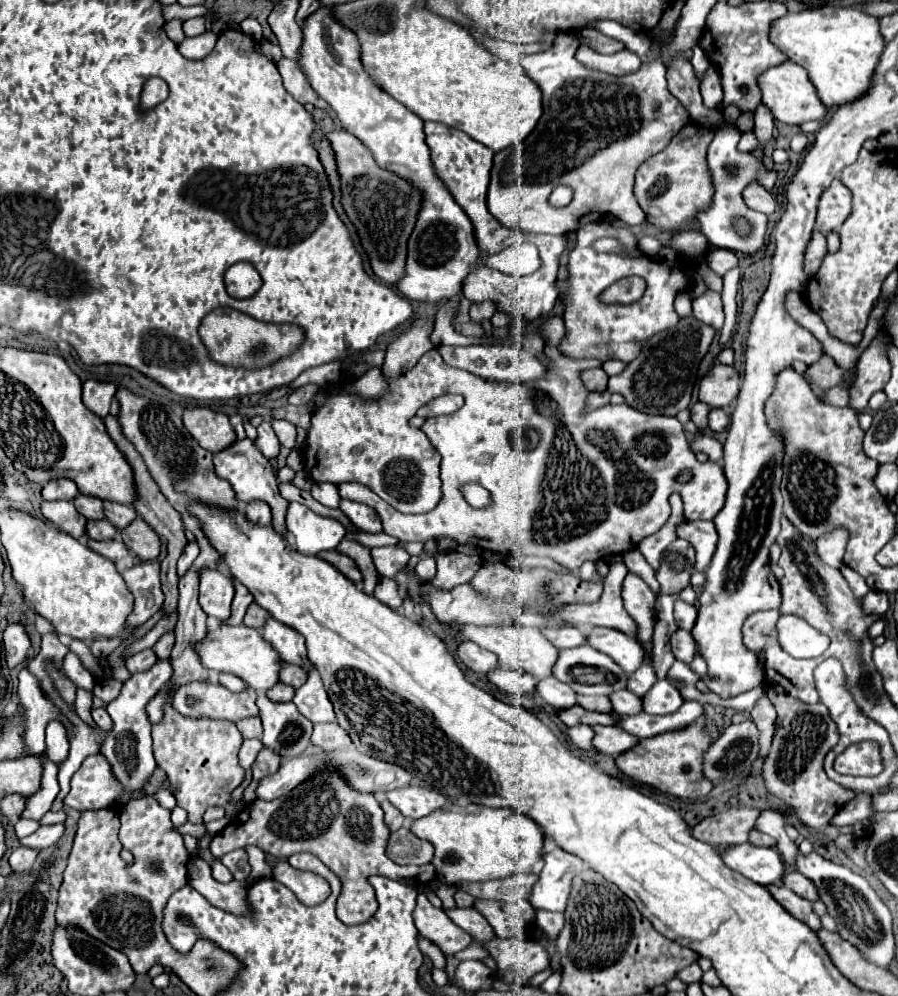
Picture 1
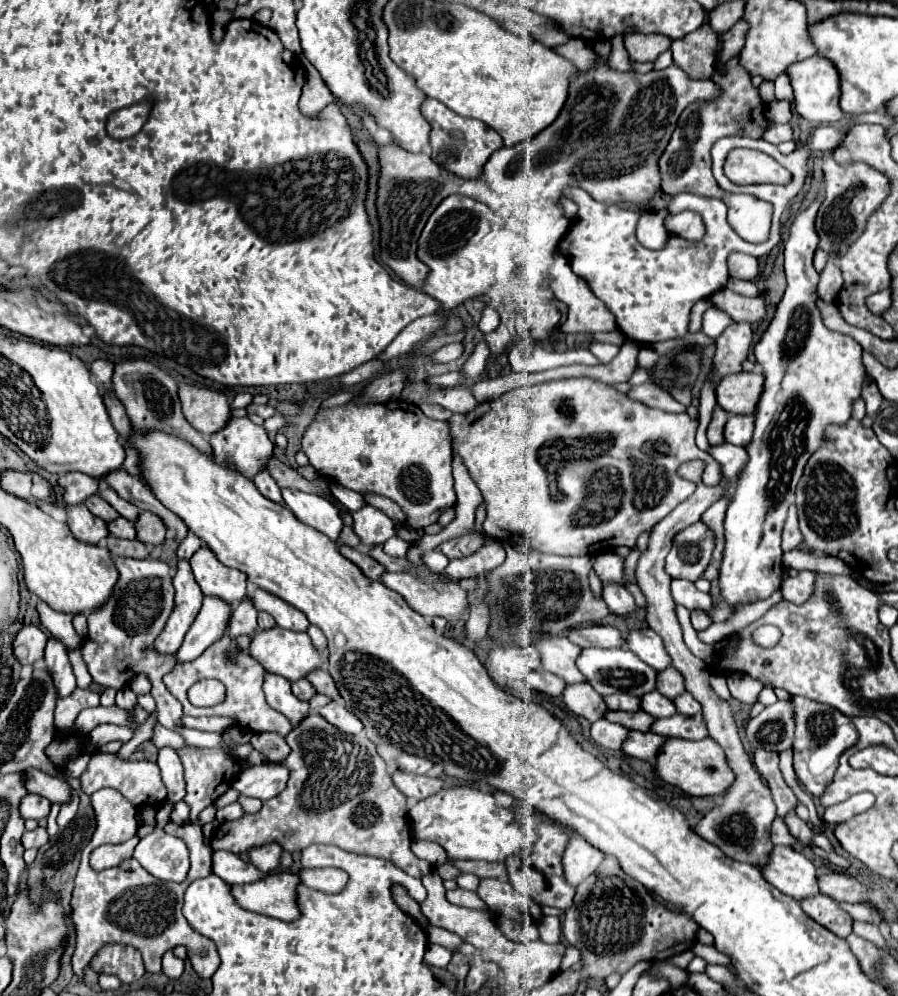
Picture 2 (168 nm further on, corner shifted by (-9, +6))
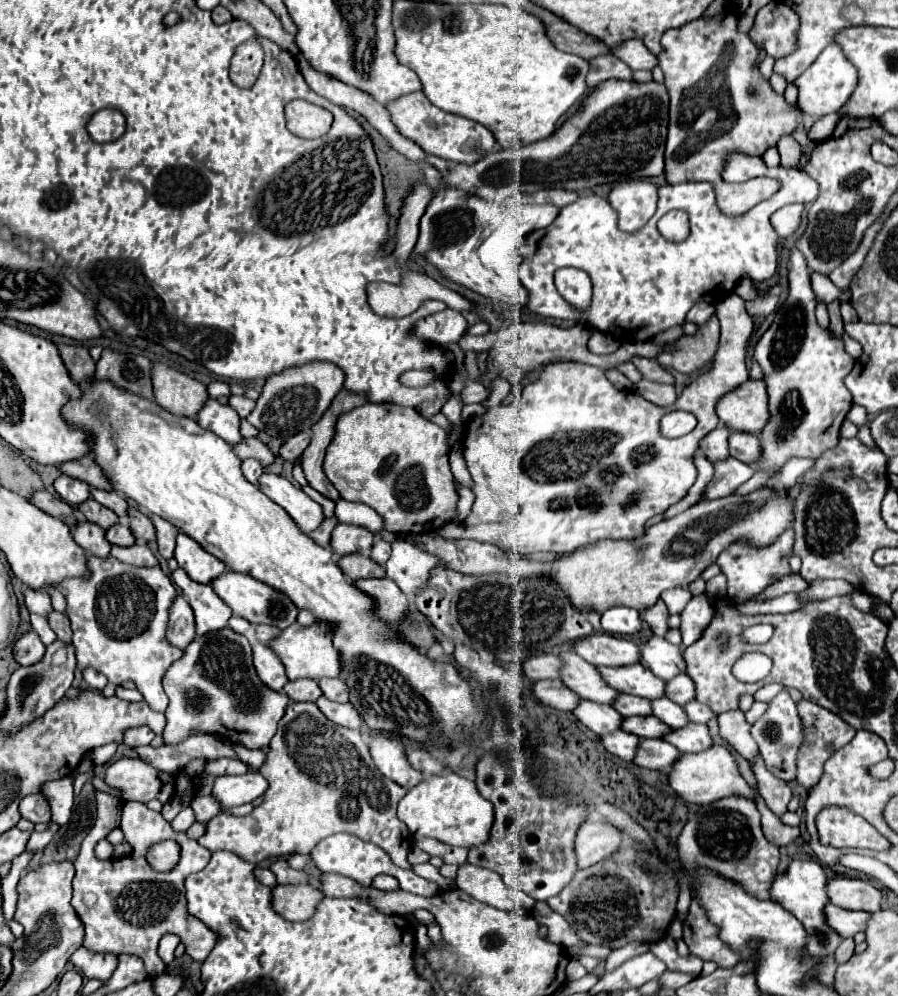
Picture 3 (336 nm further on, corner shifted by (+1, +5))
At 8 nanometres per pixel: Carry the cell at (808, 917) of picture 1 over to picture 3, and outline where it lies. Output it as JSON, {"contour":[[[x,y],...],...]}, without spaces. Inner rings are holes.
{"contour":[[[834,904],[824,906],[824,914],[826,914],[828,926],[832,926],[832,930],[840,934],[840,938],[848,938],[848,936],[854,936],[856,932],[862,932],[870,916],[866,912],[852,912]]]}

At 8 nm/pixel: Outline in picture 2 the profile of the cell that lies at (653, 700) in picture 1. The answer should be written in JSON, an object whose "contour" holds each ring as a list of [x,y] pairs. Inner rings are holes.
{"contour":[[[688,691],[682,693],[682,697],[674,699],[674,703],[678,705],[678,713],[682,713],[682,715],[696,715],[702,711],[702,705]]]}

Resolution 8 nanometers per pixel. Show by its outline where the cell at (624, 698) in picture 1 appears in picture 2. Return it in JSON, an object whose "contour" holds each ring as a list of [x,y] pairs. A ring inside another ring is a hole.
{"contour":[[[658,691],[646,693],[646,697],[642,697],[642,709],[644,709],[646,713],[650,713],[652,717],[656,717],[656,719],[672,717],[672,715],[678,713],[674,701],[670,701],[668,697],[664,697],[664,695],[658,693]]]}

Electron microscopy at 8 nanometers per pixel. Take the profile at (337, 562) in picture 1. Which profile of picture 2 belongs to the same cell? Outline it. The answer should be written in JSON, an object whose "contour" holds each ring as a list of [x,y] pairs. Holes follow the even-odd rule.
{"contour":[[[340,545],[340,553],[346,557],[346,559],[350,559],[352,563],[356,563],[358,567],[360,567],[360,571],[368,577],[368,579],[378,579],[386,569],[376,561],[376,559],[372,559],[368,553],[364,553],[364,551],[356,551],[356,549],[352,549],[352,547],[346,547],[346,545]]]}

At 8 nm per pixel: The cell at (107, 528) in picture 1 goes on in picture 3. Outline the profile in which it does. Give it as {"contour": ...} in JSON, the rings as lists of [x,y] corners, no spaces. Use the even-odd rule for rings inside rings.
{"contour":[[[116,524],[116,526],[110,526],[106,530],[106,540],[110,544],[116,544],[116,546],[132,546],[136,542],[136,538],[132,536],[130,528],[122,526],[122,524]]]}

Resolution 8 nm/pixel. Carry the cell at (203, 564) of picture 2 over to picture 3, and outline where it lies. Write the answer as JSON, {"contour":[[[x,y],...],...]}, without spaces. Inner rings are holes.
{"contour":[[[178,534],[174,558],[178,560],[180,568],[190,574],[194,582],[202,582],[202,584],[212,584],[212,580],[224,574],[226,570],[226,566],[218,558],[202,550],[200,544],[196,544],[186,534]]]}

